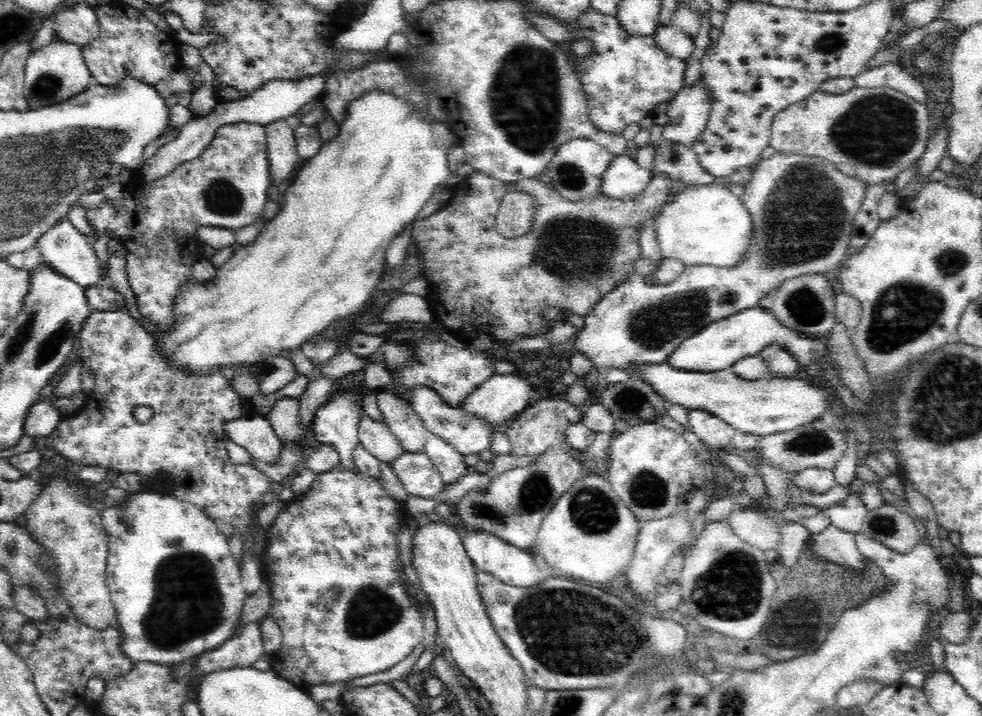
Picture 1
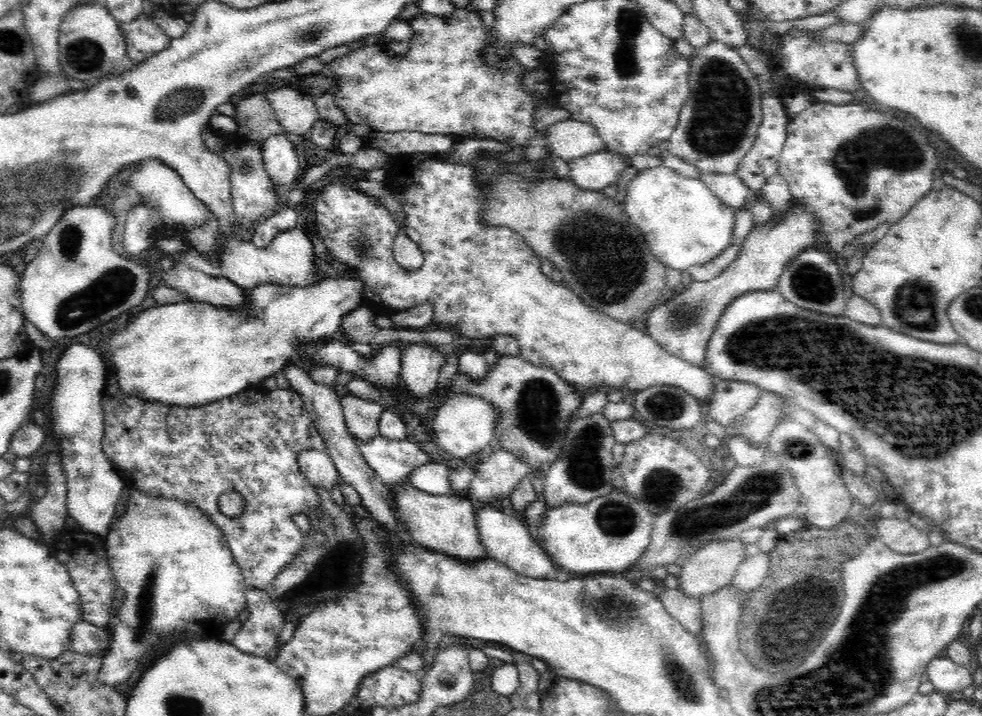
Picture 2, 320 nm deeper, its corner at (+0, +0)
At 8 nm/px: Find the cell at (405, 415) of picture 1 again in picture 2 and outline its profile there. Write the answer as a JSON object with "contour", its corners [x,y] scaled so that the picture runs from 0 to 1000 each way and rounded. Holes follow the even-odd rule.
{"contour":[[[436,479],[414,480],[408,490],[409,534],[422,554],[433,554],[444,542],[444,531],[454,511],[454,496]]]}

